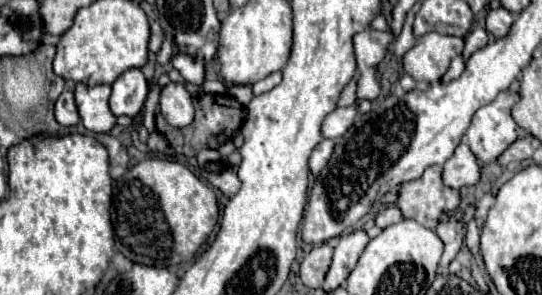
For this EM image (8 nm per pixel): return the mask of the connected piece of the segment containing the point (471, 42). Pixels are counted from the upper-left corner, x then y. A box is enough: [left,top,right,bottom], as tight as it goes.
[464,27,488,59]

